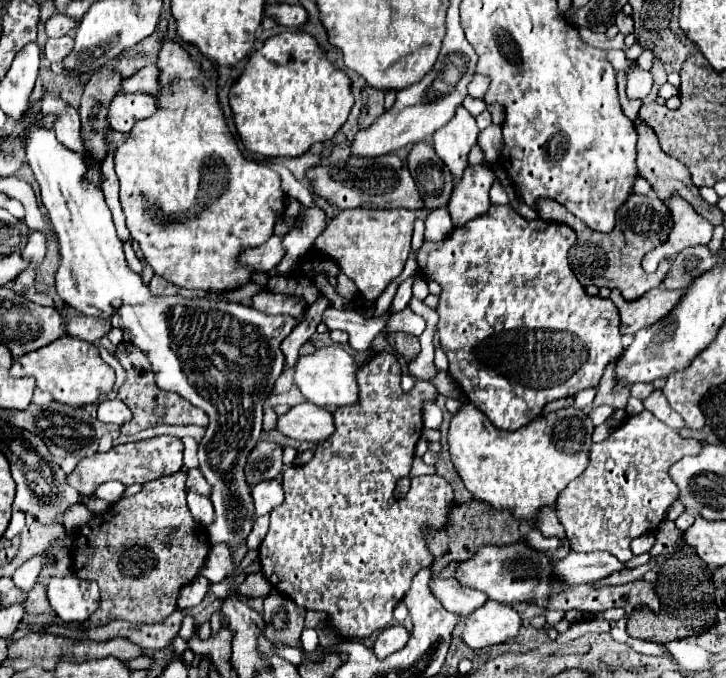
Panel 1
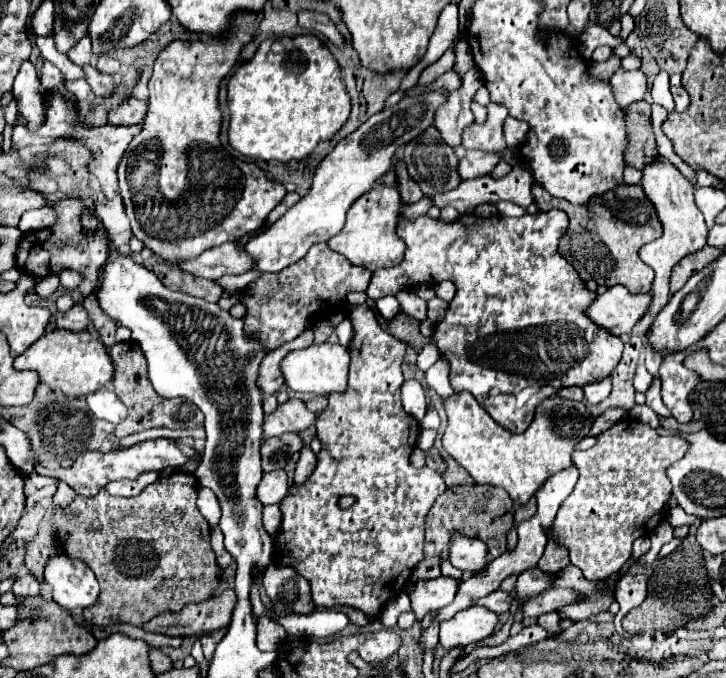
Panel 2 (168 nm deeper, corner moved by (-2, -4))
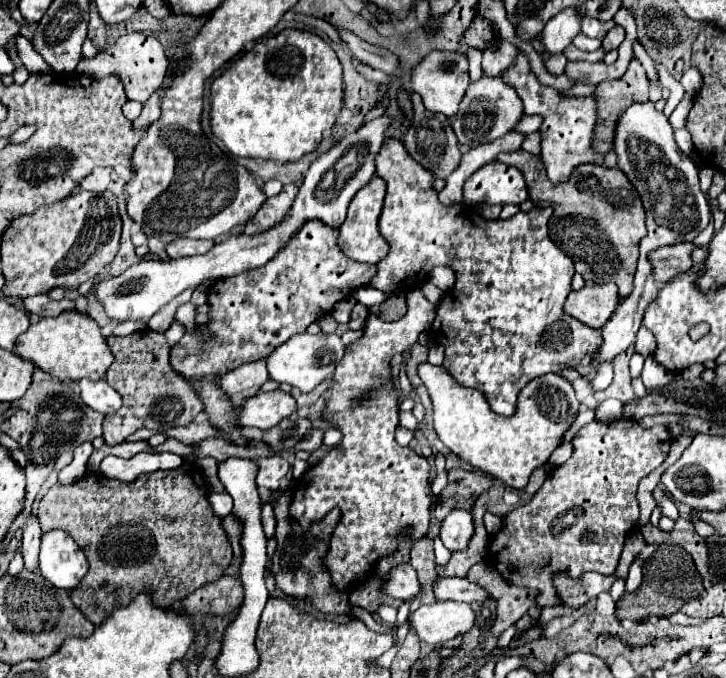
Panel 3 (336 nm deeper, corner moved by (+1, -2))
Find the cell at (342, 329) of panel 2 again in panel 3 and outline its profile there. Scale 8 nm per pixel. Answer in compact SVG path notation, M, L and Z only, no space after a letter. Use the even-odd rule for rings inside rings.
M347 298L347 300L341 300L335 308L333 308L333 318L335 318L335 322L337 324L347 324L349 322L349 318L351 318L351 310L353 310L353 306L355 306L355 298Z

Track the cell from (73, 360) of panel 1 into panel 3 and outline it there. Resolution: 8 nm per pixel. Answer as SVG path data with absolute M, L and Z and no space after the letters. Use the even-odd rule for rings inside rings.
M75 310L63 312L57 318L41 318L37 324L31 324L31 328L17 338L15 352L57 380L101 380L113 364L113 354L109 352L97 322Z

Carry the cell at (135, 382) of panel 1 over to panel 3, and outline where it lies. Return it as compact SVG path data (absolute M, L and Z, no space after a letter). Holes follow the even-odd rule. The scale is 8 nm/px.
M139 330L123 338L109 336L107 344L115 356L115 362L105 374L105 380L123 396L123 406L113 416L107 416L103 422L105 444L121 444L129 434L139 428L167 432L169 428L185 426L203 410L201 400L197 400L193 392L193 386L177 376L171 368L169 344L163 334Z

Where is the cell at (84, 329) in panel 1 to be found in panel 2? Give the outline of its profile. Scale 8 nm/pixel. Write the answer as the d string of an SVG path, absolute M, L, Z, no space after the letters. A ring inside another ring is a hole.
M74 304L66 312L56 312L54 322L56 322L58 328L66 328L66 330L72 330L72 332L80 332L80 330L86 330L86 328L92 326L88 312L84 310L82 304Z

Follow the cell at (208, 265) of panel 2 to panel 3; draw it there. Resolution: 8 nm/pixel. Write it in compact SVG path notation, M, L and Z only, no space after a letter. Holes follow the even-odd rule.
M181 238L181 240L173 240L173 244L167 244L167 256L171 260L183 258L183 256L197 256L197 254L205 254L215 246L213 240L189 240L189 238Z

